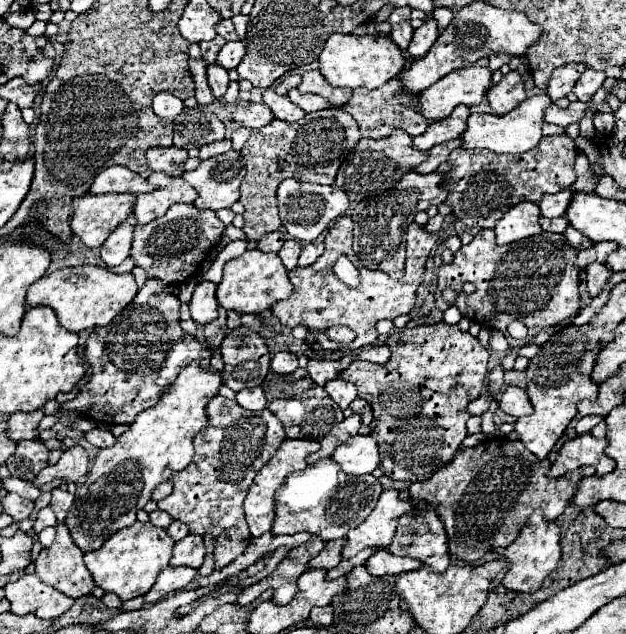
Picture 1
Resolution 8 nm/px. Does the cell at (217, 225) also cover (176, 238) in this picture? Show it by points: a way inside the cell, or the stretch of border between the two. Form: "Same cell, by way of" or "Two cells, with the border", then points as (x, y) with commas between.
Same cell, by way of (202, 221), (183, 228)

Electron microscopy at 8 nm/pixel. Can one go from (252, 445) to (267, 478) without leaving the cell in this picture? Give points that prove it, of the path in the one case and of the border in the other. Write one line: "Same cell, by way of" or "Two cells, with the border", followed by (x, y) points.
Two cells, with the border (253, 538), (250, 535), (249, 527), (245, 520), (243, 510), (244, 499), (258, 471), (272, 458), (272, 455), (276, 453), (278, 447), (287, 438)

